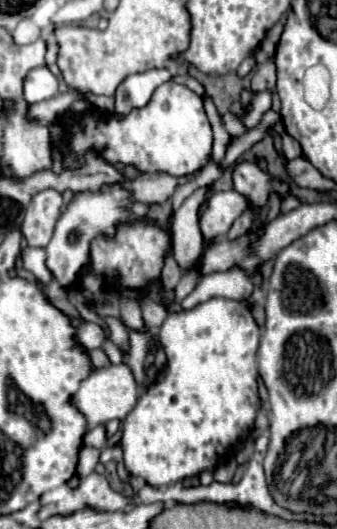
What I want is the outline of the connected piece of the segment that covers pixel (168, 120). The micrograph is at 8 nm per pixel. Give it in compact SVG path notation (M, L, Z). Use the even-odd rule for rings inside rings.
M163 82L149 100L149 106L143 106L141 110L131 110L127 116L121 114L107 114L101 116L99 112L89 110L87 114L77 114L67 124L67 134L63 136L63 170L69 170L73 166L85 164L85 154L93 152L107 164L125 164L135 166L139 172L165 172L173 176L189 176L199 170L203 170L211 158L211 146L213 146L213 132L211 124L207 120L203 100L193 90L189 90L183 84L177 82Z

